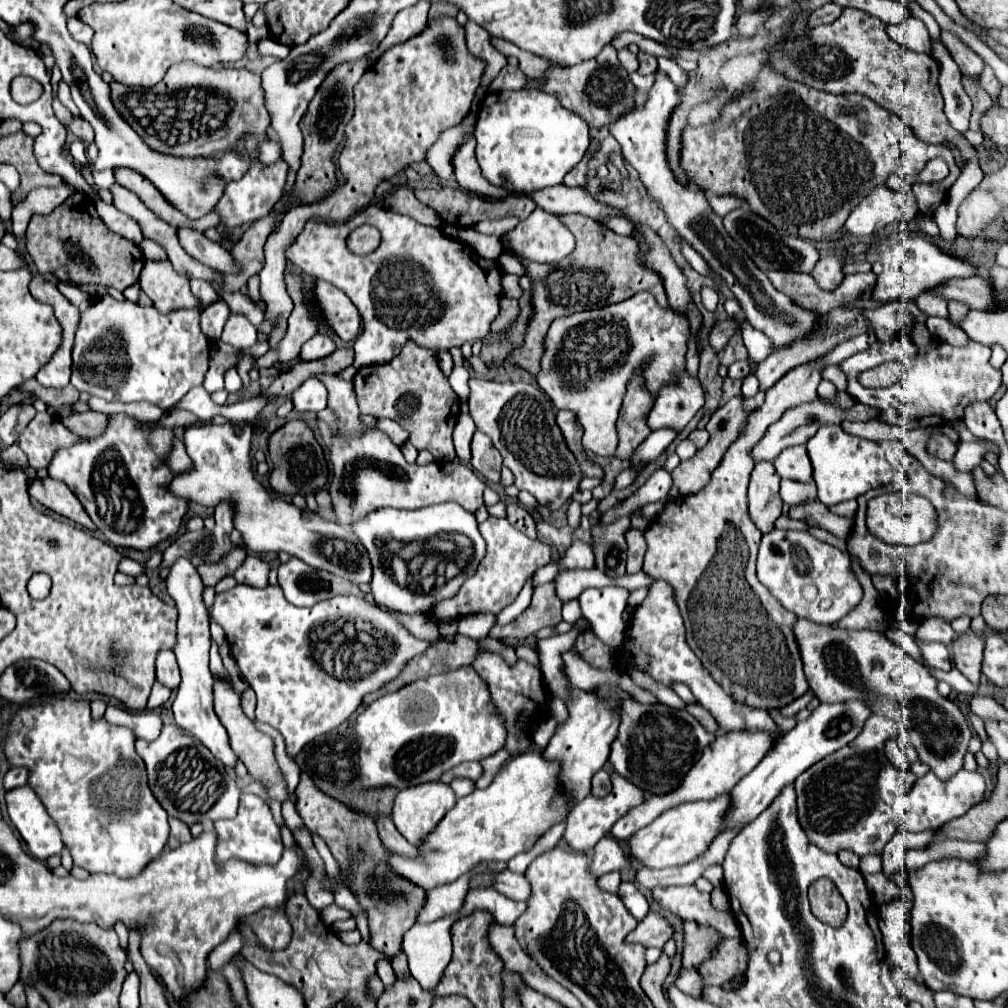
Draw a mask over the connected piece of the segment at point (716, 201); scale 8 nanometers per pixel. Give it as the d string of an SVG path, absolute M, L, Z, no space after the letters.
M710 195L710 197L708 197L708 203L710 203L712 211L714 211L718 217L724 217L724 215L730 213L732 209L738 209L738 207L742 205L742 199L738 199L738 197L728 197L728 195L724 195L724 197Z

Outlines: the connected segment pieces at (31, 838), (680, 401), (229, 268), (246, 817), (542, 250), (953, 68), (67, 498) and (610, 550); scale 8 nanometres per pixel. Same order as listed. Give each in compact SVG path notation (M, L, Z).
M30 785L8 791L6 805L12 825L18 829L18 833L28 845L28 851L36 859L46 861L48 857L58 855L62 851L62 835L52 823L46 807L42 807L38 795L30 791Z
M686 371L678 377L680 385L664 387L654 401L654 407L648 415L648 427L652 431L674 429L680 433L704 405L704 391L700 381L692 379Z
M178 227L178 239L182 243L182 249L190 257L208 265L210 269L218 269L220 273L238 273L238 267L234 265L230 251L206 239L200 231L190 227Z
M242 793L238 815L234 819L222 819L214 823L214 829L218 831L218 847L216 847L218 863L224 863L236 857L248 863L268 863L270 865L270 863L276 863L282 855L282 841L280 841L278 825L270 813L270 807L256 795Z
M534 209L528 219L520 221L512 231L500 237L502 249L512 251L516 255L530 255L530 261L537 263L557 263L574 251L574 237L572 233L558 221L558 215L546 213L542 209Z
M932 39L932 57L940 63L940 91L944 95L944 113L956 131L968 131L972 101L962 87L962 73L940 39Z
M48 475L46 477L32 477L28 491L30 491L32 499L42 503L50 511L60 513L60 515L64 515L64 517L72 519L74 523L80 523L88 529L96 529L94 523L90 521L90 517L86 515L82 503L78 501L78 497L62 481L50 479Z
M628 517L618 519L610 527L602 527L596 523L592 527L594 539L594 555L596 555L596 569L604 571L608 577L616 579L626 573L626 541L624 531L630 525Z

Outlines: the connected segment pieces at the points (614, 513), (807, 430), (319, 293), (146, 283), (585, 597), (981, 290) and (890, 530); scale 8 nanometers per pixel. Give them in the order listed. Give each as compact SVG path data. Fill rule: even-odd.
M660 467L654 471L654 475L638 491L634 491L634 495L630 495L626 501L612 507L610 511L606 511L600 517L600 522L603 525L610 525L614 519L618 519L622 515L630 515L630 511L636 511L638 507L642 507L646 503L668 501L670 499L670 495L668 495L670 487L672 487L672 477L664 467Z
M820 397L814 399L814 403L802 403L802 407L792 407L790 411L786 411L786 415L782 415L782 419L778 419L778 423L772 423L770 425L770 431L766 431L766 435L760 439L760 443L754 443L754 449L750 449L750 457L758 463L762 459L768 459L768 461L774 461L776 455L786 449L786 447L792 447L792 445L806 445L812 435L816 435L818 427L822 427L822 423L842 423L842 419L866 421L867 419L874 419L877 412L875 409L856 403L851 409L842 411L826 401L822 401Z
M314 281L314 303L320 313L320 321L326 323L344 343L352 343L360 333L358 309L342 291L326 281Z
M146 261L140 275L142 291L154 301L154 307L168 315L170 311L202 307L188 287L188 279L174 273L170 261Z
M602 587L602 589L586 589L578 597L582 615L592 623L594 633L612 647L618 655L618 647L622 647L624 623L622 609L628 605L630 591L624 587Z
M968 277L968 279L948 279L934 287L934 291L944 297L946 301L962 301L970 309L990 309L994 307L994 295L988 281L980 277Z
M884 493L868 503L866 527L868 531L890 545L918 545L936 535L936 509L930 499L914 493Z

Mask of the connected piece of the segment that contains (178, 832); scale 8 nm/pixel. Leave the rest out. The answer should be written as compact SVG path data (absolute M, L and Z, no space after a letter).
M170 817L168 821L170 821L170 839L168 839L170 849L176 849L178 845L182 845L182 843L192 839L190 827L186 823L182 823L180 819L174 819L174 817Z

